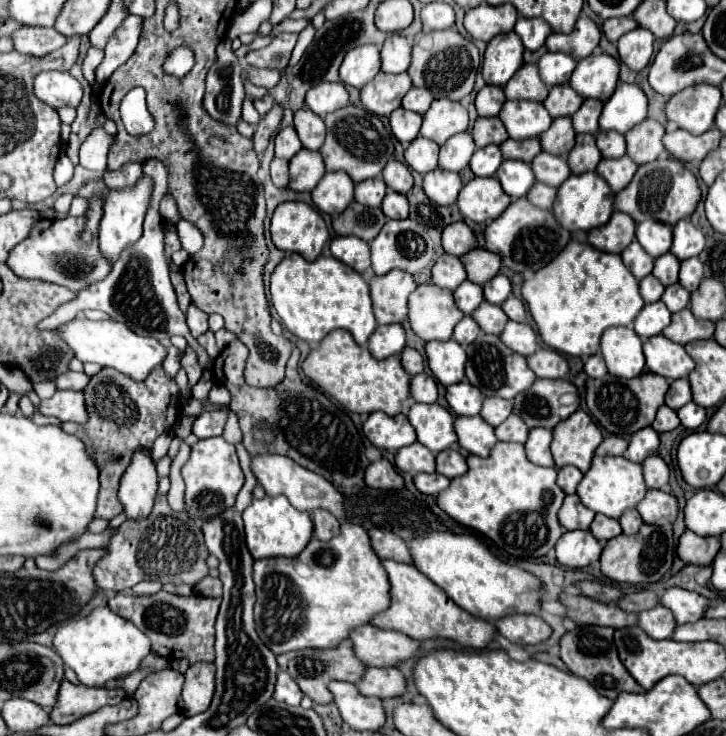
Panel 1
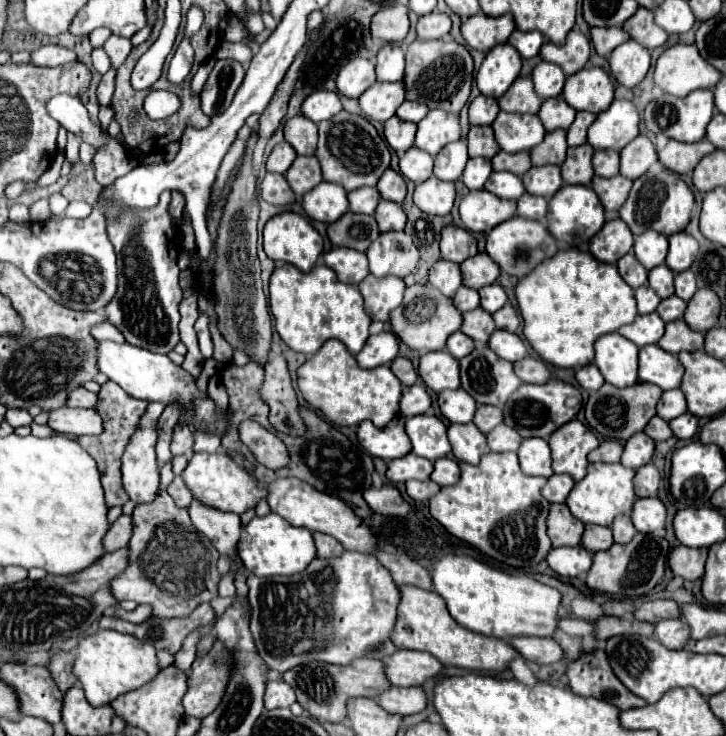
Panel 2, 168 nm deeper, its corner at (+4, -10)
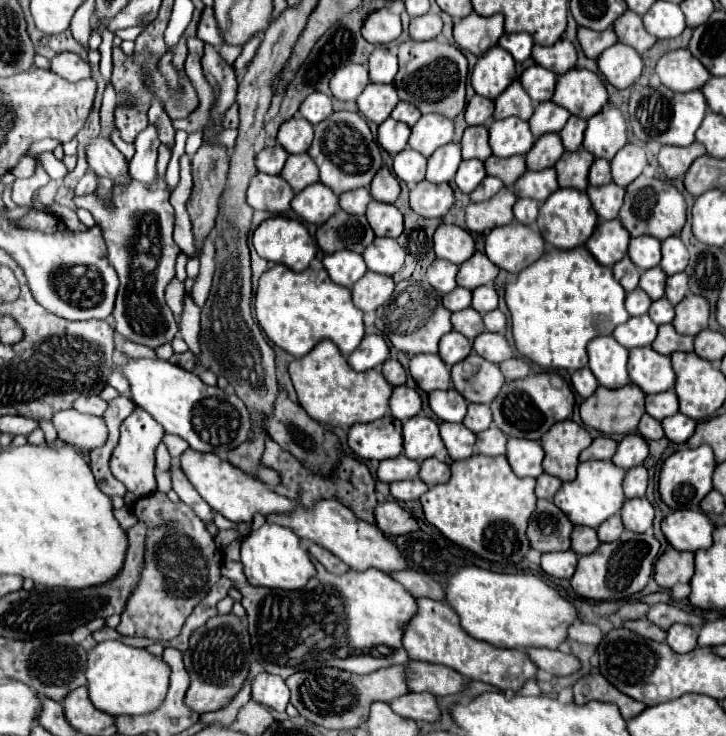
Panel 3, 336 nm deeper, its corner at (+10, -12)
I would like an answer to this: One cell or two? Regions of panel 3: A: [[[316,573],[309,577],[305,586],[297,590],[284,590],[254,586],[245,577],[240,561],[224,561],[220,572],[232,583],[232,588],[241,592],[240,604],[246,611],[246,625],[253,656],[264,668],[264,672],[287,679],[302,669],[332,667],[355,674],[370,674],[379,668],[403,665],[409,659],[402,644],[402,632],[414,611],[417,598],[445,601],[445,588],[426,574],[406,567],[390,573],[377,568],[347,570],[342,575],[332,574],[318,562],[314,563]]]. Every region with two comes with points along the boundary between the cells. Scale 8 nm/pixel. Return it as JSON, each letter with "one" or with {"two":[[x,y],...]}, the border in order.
{"A":{"two":[[390,573],[397,582],[416,598]]}}

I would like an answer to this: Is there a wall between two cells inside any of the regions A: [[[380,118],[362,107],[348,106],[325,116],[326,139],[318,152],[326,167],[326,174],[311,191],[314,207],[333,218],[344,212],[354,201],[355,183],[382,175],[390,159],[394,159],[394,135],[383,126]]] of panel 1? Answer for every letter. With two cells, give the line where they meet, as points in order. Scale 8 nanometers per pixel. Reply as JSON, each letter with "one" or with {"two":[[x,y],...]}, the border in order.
{"A":{"two":[[326,173],[337,170],[344,171],[354,183]]}}

